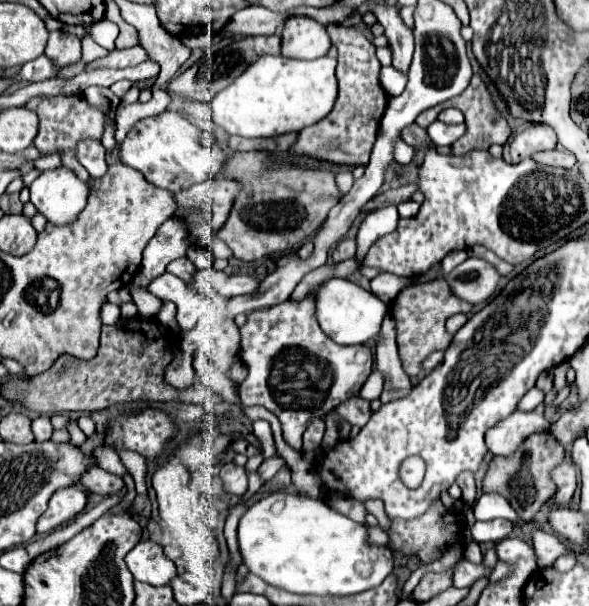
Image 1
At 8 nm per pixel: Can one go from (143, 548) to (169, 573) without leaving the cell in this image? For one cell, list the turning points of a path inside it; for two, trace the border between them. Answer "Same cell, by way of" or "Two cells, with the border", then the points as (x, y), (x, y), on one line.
Same cell, by way of (145, 565), (158, 575)

